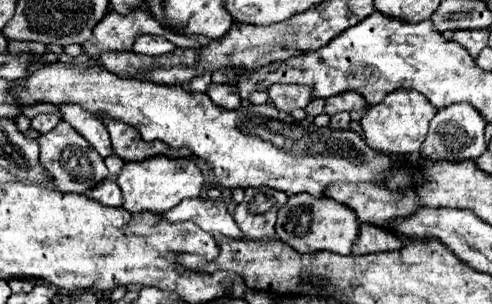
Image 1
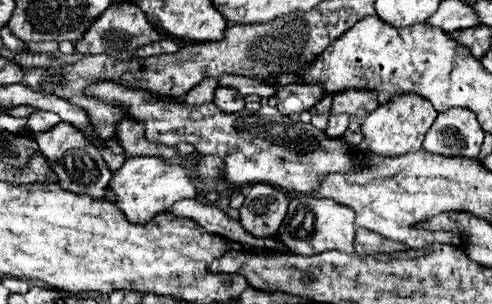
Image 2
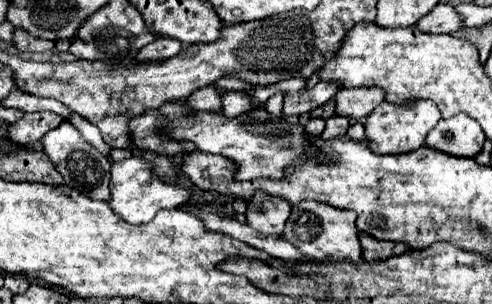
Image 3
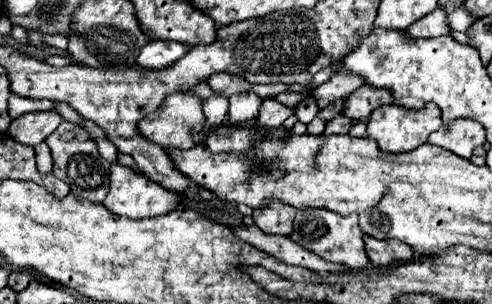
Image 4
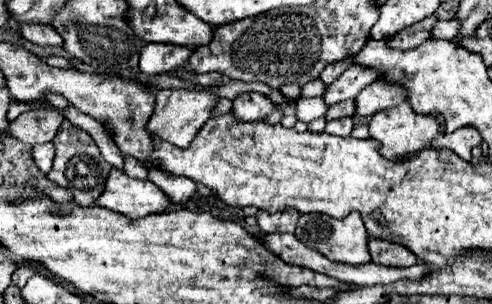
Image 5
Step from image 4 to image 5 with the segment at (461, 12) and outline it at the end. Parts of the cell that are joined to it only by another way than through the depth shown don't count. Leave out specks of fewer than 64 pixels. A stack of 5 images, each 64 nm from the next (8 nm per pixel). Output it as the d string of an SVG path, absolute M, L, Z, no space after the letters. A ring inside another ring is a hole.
M444 20L432 28L432 40L454 40L458 36L458 20Z

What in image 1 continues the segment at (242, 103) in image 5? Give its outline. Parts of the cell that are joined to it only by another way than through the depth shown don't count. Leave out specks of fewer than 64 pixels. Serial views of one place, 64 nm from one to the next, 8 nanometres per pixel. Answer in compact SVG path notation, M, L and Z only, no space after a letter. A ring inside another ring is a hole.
M212 84L208 88L208 96L210 100L220 106L220 108L226 108L226 110L234 110L238 106L242 106L242 98L238 94L236 88L232 86L222 86L222 84Z

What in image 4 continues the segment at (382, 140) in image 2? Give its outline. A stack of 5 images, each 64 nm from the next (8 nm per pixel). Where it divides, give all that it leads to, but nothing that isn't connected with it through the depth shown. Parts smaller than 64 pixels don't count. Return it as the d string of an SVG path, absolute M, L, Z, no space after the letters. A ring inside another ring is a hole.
M390 104L384 108L376 108L376 112L372 112L372 116L368 120L368 136L378 142L382 152L400 154L400 152L410 152L410 150L416 150L418 146L422 146L428 140L428 136L432 132L436 132L440 126L442 126L440 108L436 108L434 104L428 104L428 108L422 108L420 112Z

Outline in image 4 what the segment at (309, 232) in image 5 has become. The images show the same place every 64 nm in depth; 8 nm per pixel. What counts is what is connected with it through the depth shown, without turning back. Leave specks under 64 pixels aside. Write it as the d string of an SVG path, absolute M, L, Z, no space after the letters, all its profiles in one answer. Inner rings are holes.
M312 208L310 210L298 210L294 232L290 238L294 242L298 242L300 246L308 248L310 252L324 256L324 260L328 260L328 262L346 264L350 268L364 268L370 262L366 256L366 250L364 250L364 240L362 240L364 232L358 226L356 214L340 216L340 214L328 212L328 210L312 210Z

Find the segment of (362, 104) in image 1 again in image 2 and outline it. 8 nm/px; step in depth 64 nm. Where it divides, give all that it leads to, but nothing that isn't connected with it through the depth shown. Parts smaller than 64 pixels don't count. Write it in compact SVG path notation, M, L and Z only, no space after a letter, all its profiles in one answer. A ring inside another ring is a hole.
M350 88L350 90L334 94L332 114L348 114L348 116L362 118L362 116L370 114L372 110L376 110L376 106L378 106L376 92Z

